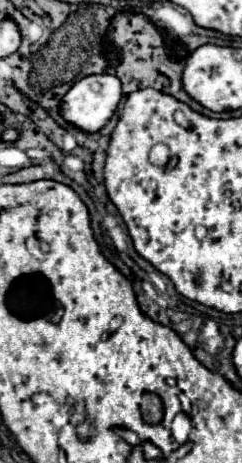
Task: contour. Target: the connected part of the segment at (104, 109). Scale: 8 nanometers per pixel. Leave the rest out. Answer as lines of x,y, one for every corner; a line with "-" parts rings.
91,74
63,96
61,114
85,132
97,132
113,116
121,100
121,82
111,74

